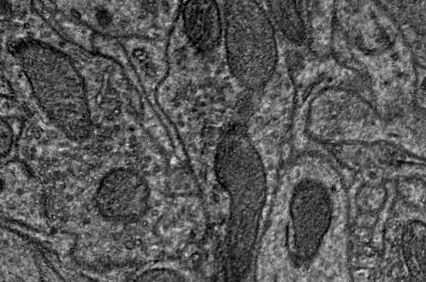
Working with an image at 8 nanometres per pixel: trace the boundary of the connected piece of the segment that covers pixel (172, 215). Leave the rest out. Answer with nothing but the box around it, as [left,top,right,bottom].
[155,194,208,257]

